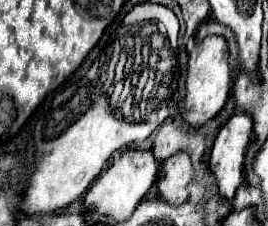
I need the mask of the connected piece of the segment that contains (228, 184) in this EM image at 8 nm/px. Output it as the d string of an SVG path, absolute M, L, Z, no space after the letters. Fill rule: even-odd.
M246 112L234 114L214 140L210 170L216 178L220 196L232 200L244 182L244 152L252 134L252 118Z

